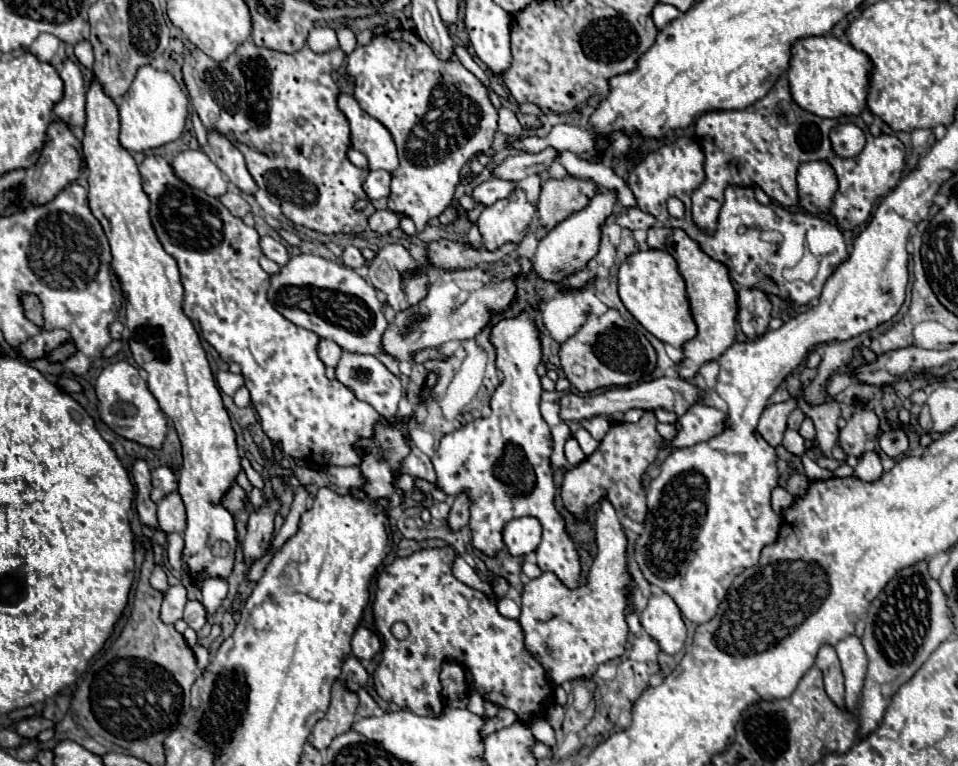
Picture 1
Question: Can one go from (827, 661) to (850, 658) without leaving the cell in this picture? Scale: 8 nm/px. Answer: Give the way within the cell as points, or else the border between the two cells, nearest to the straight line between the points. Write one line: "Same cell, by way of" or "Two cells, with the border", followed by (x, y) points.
Two cells, with the border (835, 647), (835, 650), (837, 651), (837, 656), (839, 657), (841, 663), (842, 673), (844, 676), (844, 703), (846, 709)

